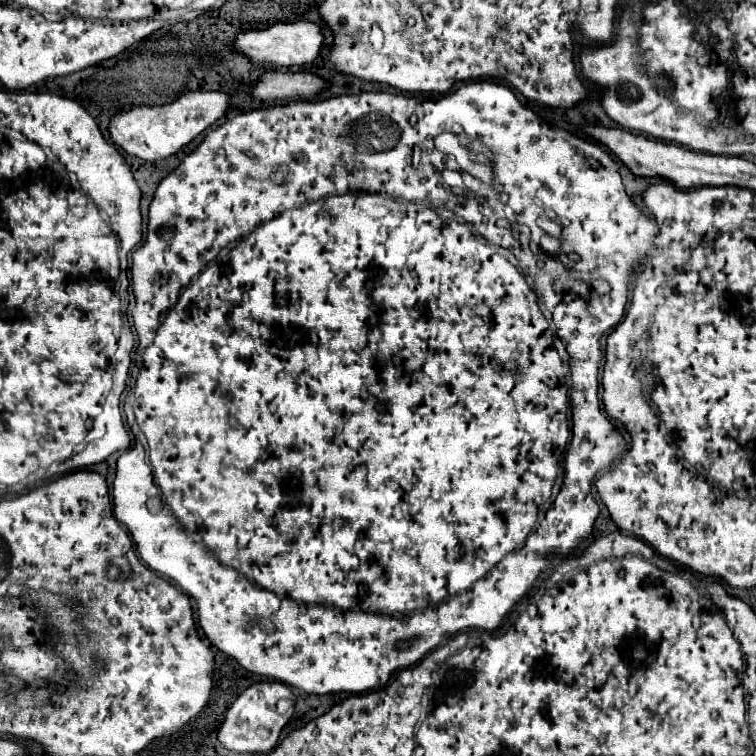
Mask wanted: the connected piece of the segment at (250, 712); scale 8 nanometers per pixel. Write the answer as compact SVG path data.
M275 680L255 682L227 710L227 716L219 730L219 742L233 752L249 752L249 754L269 752L279 740L281 728L289 722L293 706L295 696L287 684Z

